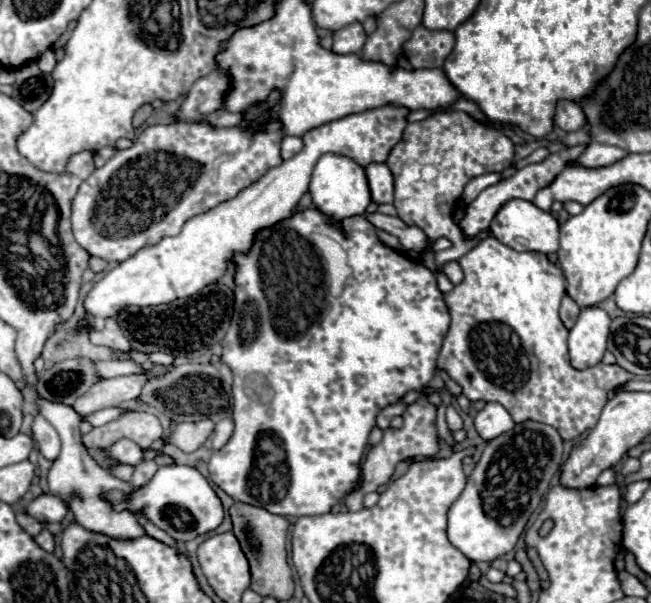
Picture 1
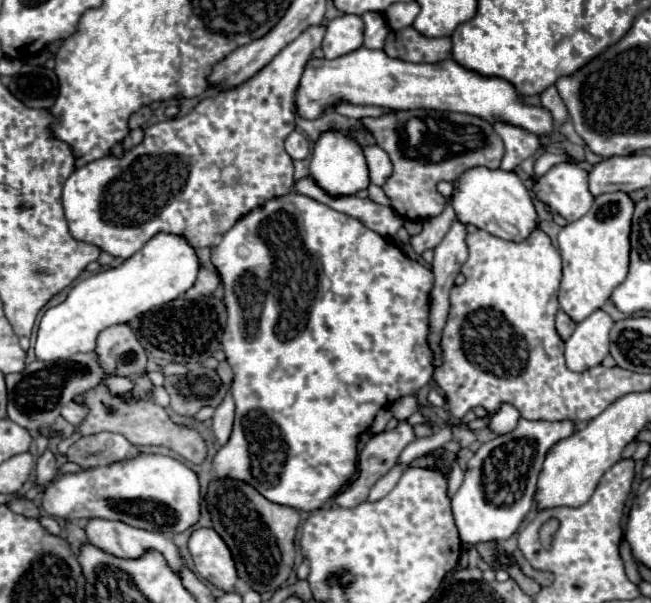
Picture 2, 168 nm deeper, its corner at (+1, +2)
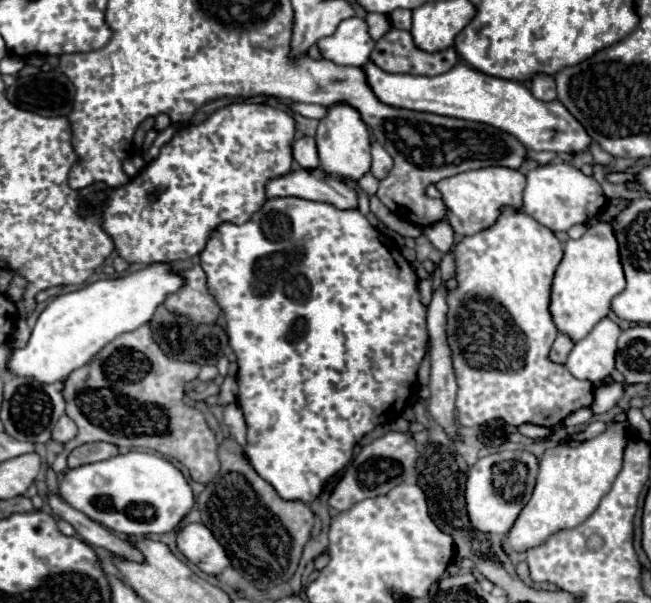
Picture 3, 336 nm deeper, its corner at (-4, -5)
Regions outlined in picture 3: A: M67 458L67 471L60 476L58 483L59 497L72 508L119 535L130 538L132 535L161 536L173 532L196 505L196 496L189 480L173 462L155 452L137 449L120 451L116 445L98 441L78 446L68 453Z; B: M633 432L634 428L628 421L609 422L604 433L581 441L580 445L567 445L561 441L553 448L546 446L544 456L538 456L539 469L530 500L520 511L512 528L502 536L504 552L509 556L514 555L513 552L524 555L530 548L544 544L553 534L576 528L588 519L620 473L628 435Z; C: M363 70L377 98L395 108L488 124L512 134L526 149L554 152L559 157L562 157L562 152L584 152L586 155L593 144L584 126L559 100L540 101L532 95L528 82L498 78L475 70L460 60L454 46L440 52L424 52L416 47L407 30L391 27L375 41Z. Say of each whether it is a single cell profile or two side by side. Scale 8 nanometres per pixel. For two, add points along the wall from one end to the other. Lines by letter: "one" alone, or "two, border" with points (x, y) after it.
A: two, border (121, 451), (103, 460), (91, 461), (67, 469)
B: one
C: two, border (460, 60), (446, 71), (436, 75), (392, 73), (385, 71), (373, 61), (369, 61)

